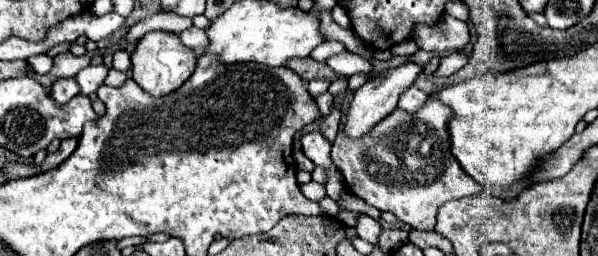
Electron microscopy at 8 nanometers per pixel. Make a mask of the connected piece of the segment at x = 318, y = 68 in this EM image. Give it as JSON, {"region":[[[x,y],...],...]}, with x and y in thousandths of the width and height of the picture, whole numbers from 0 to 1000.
{"region":[[[510,223],[510,230],[490,230],[490,238],[480,238],[477,262],[483,262],[487,277],[493,277],[507,316],[520,316],[520,309],[550,309],[557,316],[564,301],[564,285],[557,285],[543,246],[533,246],[533,238],[523,238],[520,223]]]}

